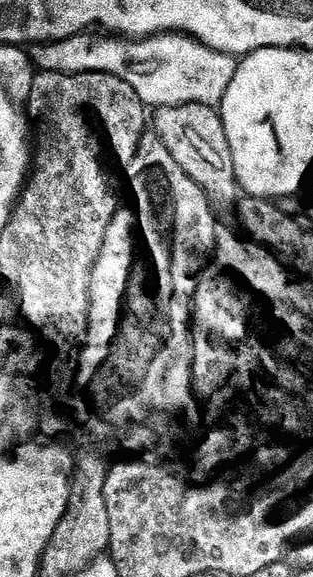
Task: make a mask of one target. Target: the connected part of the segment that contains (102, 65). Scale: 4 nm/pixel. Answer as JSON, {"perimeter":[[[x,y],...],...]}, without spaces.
{"perimeter":[[[111,33],[98,34],[36,43],[29,51],[32,64],[39,71],[108,71],[128,83],[148,109],[186,103],[215,107],[222,103],[225,89],[229,89],[229,81],[233,81],[236,56],[215,51],[190,35],[164,33],[150,37],[116,37]]]}

